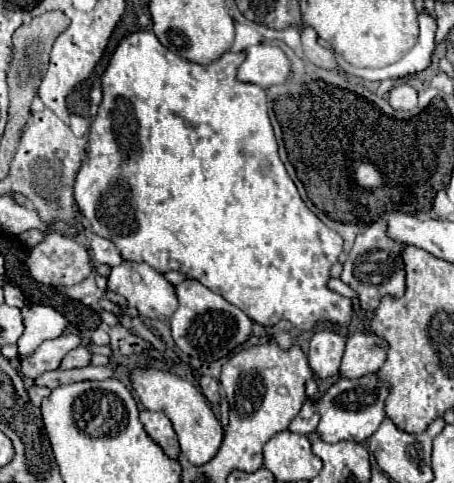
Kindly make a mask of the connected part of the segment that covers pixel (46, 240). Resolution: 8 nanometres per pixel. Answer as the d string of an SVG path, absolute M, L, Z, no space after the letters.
M57 232L45 234L43 240L33 246L25 258L25 270L41 284L47 286L73 286L85 280L91 272L91 254L89 250L77 242L75 238L65 238Z

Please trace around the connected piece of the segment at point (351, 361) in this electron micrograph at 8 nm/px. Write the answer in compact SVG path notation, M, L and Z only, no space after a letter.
M357 332L347 338L345 356L341 360L341 376L357 378L377 372L387 358L387 342L373 332Z

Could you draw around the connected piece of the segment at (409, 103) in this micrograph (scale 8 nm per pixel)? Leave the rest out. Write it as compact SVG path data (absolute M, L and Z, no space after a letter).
M399 84L389 92L389 104L395 110L411 110L417 106L417 90L411 84Z

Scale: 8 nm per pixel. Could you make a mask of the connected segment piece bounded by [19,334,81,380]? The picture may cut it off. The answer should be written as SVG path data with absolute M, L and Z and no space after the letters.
M67 334L67 336L59 336L55 340L43 342L33 354L29 354L29 356L25 356L25 358L19 360L21 374L25 378L35 380L43 372L57 370L59 364L61 364L61 360L65 358L65 354L71 352L73 348L77 348L79 344L81 344L81 338L75 336L75 334Z

